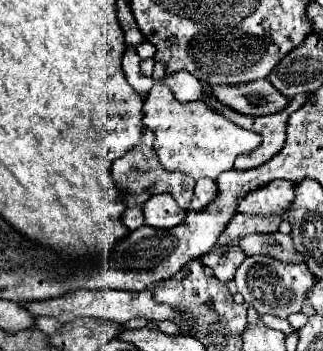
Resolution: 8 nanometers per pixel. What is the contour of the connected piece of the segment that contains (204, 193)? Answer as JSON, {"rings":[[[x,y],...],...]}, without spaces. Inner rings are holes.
{"rings":[[[199,179],[195,183],[195,197],[193,197],[191,209],[193,211],[203,211],[209,203],[215,201],[217,195],[219,195],[219,189],[217,189],[215,181],[211,181],[211,179]]]}

